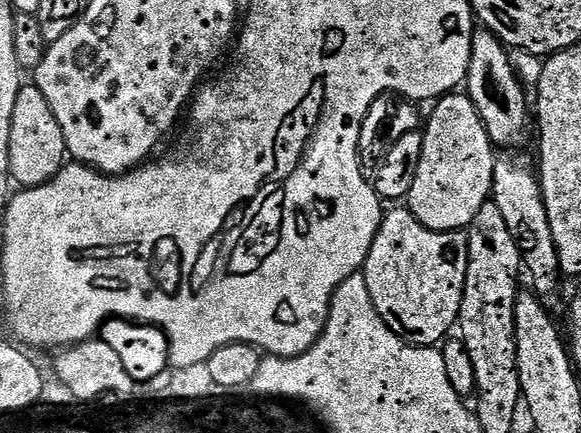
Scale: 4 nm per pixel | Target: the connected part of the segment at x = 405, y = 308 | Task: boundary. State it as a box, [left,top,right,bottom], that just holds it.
[363,207,469,348]

